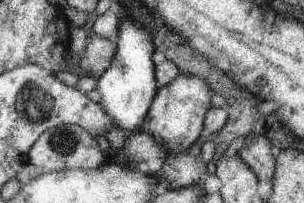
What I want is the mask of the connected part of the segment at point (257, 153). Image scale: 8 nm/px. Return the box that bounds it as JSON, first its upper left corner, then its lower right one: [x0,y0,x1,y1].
[237,135,276,182]

